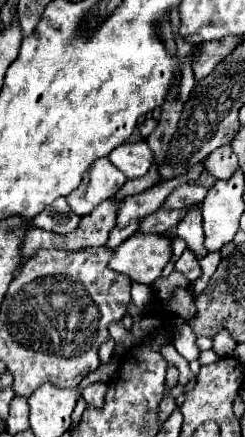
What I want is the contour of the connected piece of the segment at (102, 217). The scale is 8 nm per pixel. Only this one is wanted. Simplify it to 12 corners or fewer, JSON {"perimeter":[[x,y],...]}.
{"perimeter":[[116,197],[102,201],[66,235],[30,227],[24,259],[42,247],[106,245],[116,227]]}

